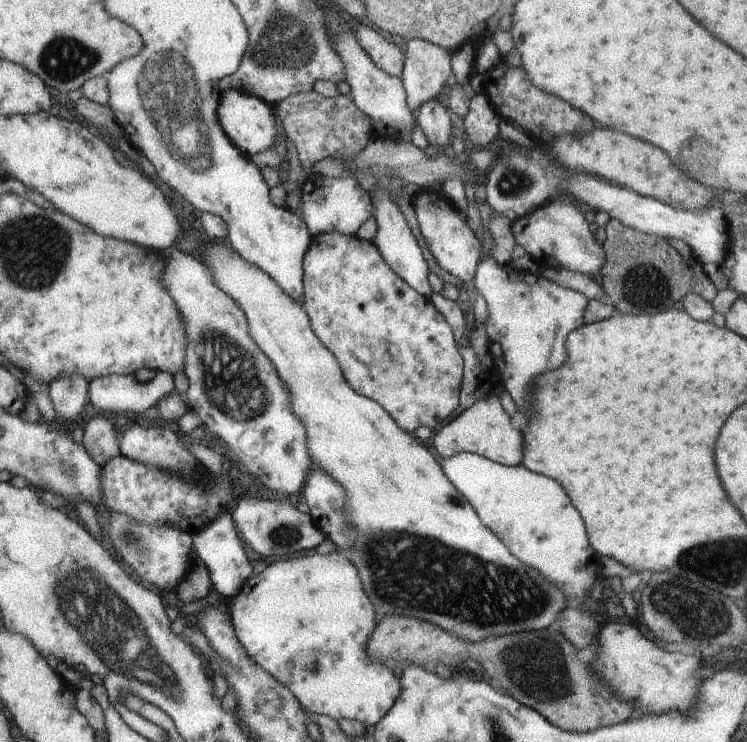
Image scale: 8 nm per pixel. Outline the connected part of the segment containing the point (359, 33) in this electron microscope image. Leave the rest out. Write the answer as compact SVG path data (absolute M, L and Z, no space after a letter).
M362 20L354 33L358 44L367 52L372 62L390 76L401 78L405 55L392 41L386 40L377 29Z

